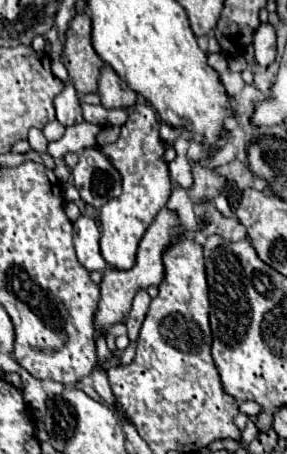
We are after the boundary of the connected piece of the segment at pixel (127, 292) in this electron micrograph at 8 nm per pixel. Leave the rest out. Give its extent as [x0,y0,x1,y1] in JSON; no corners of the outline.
[93,210,187,336]

